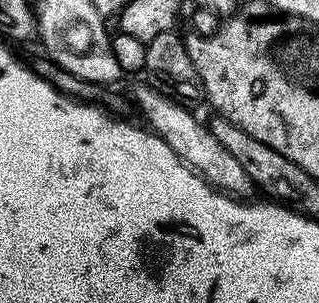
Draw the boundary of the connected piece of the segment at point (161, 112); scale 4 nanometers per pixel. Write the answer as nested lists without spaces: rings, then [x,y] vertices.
[[[151,85],[143,86],[136,91],[136,107],[144,114],[145,121],[143,120],[143,122],[159,135],[162,141],[166,141],[166,145],[170,145],[170,149],[174,149],[177,157],[190,170],[201,175],[214,189],[232,196],[233,199],[251,200],[257,194],[257,187],[252,183],[246,170],[242,169],[241,162],[214,137],[209,124],[204,121],[199,123],[188,112],[191,110],[185,104],[170,98],[169,95],[163,95]]]

